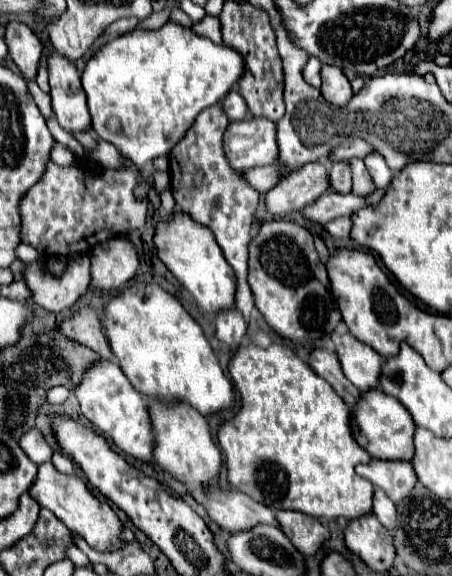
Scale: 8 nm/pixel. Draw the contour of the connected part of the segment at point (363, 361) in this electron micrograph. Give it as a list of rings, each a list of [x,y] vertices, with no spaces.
[[[335,332],[331,340],[335,344],[337,358],[341,362],[345,378],[353,382],[361,392],[375,388],[383,358],[371,346],[359,342],[351,332]]]

